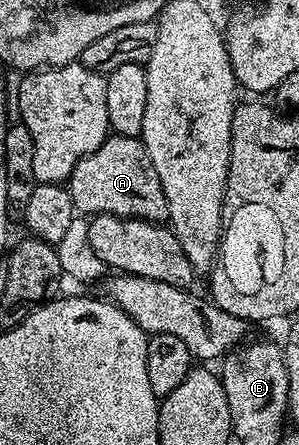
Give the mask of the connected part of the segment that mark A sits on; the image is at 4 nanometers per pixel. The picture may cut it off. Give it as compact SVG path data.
M106 136L99 150L87 154L87 158L71 170L67 187L74 209L81 214L106 212L112 216L127 216L131 220L154 222L164 221L169 214L159 174L155 174L155 166L151 166L144 144L135 136Z

